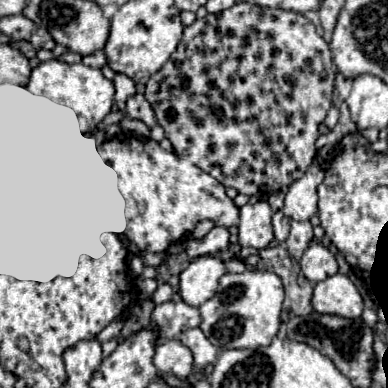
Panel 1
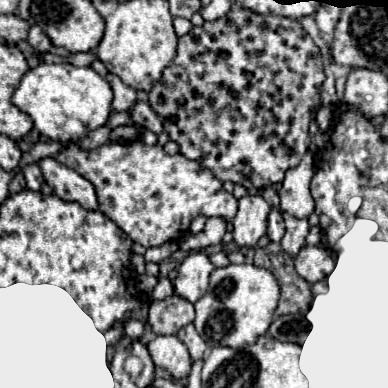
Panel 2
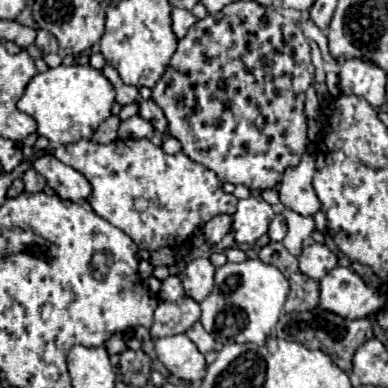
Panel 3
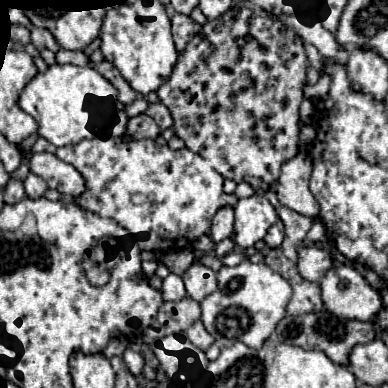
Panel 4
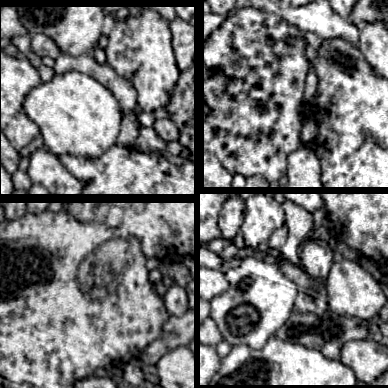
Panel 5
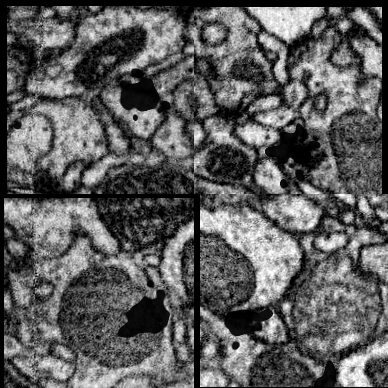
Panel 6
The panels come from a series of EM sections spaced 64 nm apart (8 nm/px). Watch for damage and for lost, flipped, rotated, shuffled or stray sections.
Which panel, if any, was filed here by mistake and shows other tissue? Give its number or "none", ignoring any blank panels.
6

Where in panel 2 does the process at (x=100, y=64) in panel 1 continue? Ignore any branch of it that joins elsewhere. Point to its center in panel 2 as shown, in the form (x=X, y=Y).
(x=87, y=59)

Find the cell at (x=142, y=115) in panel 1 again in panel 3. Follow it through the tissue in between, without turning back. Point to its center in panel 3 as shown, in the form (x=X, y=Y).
(x=152, y=114)

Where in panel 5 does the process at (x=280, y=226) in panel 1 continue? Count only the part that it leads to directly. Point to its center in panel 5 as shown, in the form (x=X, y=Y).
(x=277, y=241)

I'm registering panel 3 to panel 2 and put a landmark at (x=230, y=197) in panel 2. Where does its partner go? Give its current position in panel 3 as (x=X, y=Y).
(x=229, y=199)

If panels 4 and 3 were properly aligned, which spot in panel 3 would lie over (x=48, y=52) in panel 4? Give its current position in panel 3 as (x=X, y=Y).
(x=51, y=55)

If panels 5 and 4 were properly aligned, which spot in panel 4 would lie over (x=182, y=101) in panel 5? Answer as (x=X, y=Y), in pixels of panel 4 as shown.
(x=181, y=89)

